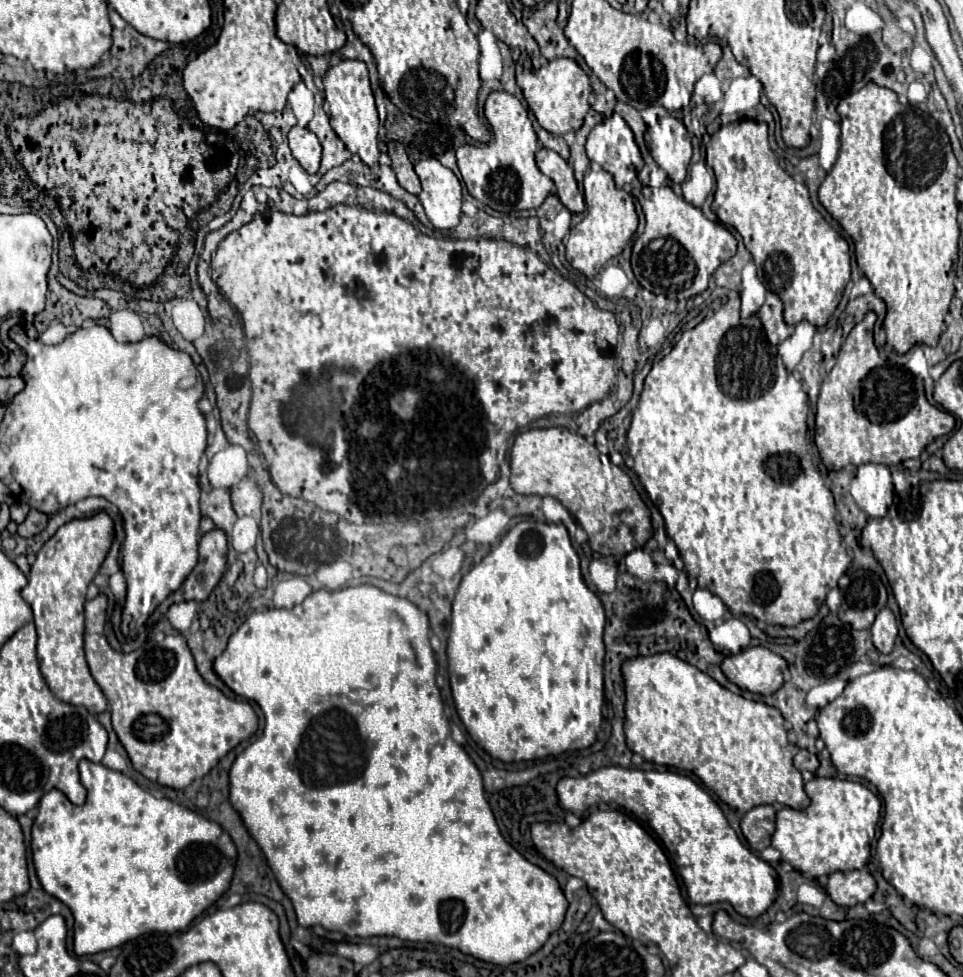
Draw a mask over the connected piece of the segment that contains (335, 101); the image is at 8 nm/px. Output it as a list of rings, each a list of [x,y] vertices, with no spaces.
[[[342,60],[336,66],[332,66],[322,80],[324,80],[324,90],[326,90],[326,102],[330,104],[330,124],[334,132],[352,154],[358,154],[364,164],[374,166],[380,156],[378,112],[376,112],[366,64],[358,60]]]

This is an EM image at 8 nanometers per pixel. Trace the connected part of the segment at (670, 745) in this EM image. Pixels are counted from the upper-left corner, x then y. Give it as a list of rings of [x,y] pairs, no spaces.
[[[666,652],[626,660],[622,666],[622,674],[626,688],[624,732],[628,748],[632,752],[654,764],[692,772],[722,802],[740,812],[748,812],[754,806],[776,802],[794,810],[808,808],[810,800],[804,792],[802,774],[792,764],[796,748],[790,744],[784,718],[776,708],[746,700],[740,694],[722,688],[716,680],[700,672],[696,666]]]

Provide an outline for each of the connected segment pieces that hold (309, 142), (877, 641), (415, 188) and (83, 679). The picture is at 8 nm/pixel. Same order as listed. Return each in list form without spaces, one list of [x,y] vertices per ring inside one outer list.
[[[294,126],[288,132],[288,142],[290,142],[292,156],[302,164],[302,168],[308,174],[316,174],[320,168],[320,154],[322,154],[322,146],[316,134],[310,132],[308,128]]]
[[[882,608],[876,616],[876,622],[870,628],[872,642],[882,654],[890,654],[894,648],[894,640],[898,636],[898,624],[890,608]]]
[[[388,142],[388,156],[392,158],[392,170],[396,172],[400,186],[406,188],[410,194],[418,194],[422,190],[420,180],[418,180],[412,164],[408,160],[404,146],[400,142]]]
[[[94,512],[86,518],[74,518],[60,526],[48,540],[44,558],[36,558],[30,568],[28,584],[22,590],[22,598],[32,606],[34,624],[38,632],[38,664],[40,672],[50,686],[52,694],[68,704],[84,706],[92,714],[106,710],[106,696],[94,682],[84,650],[84,602],[86,588],[96,576],[112,542],[112,520],[106,512]]]

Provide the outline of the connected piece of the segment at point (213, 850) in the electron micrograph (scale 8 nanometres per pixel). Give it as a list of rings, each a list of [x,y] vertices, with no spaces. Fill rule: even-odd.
[[[90,760],[80,762],[80,782],[88,792],[86,802],[82,806],[74,806],[70,800],[66,800],[66,796],[60,790],[50,790],[40,798],[38,814],[36,814],[34,824],[32,824],[32,842],[30,842],[34,870],[36,870],[36,876],[42,884],[42,888],[50,896],[64,902],[70,908],[72,916],[74,916],[74,952],[78,956],[96,954],[96,952],[102,952],[102,950],[122,946],[124,942],[134,940],[140,934],[148,934],[148,932],[168,932],[168,934],[172,934],[172,932],[184,930],[198,914],[202,914],[210,904],[214,904],[222,896],[222,892],[228,888],[228,884],[232,880],[232,874],[234,874],[236,848],[234,848],[234,842],[230,840],[230,836],[216,822],[210,822],[210,820],[198,816],[196,812],[192,812],[192,810],[188,810],[188,808],[184,808],[184,806],[180,806],[180,804],[176,804],[168,798],[154,798],[150,792],[142,790],[132,778],[124,776],[122,772],[108,770],[102,764],[94,764]]]

